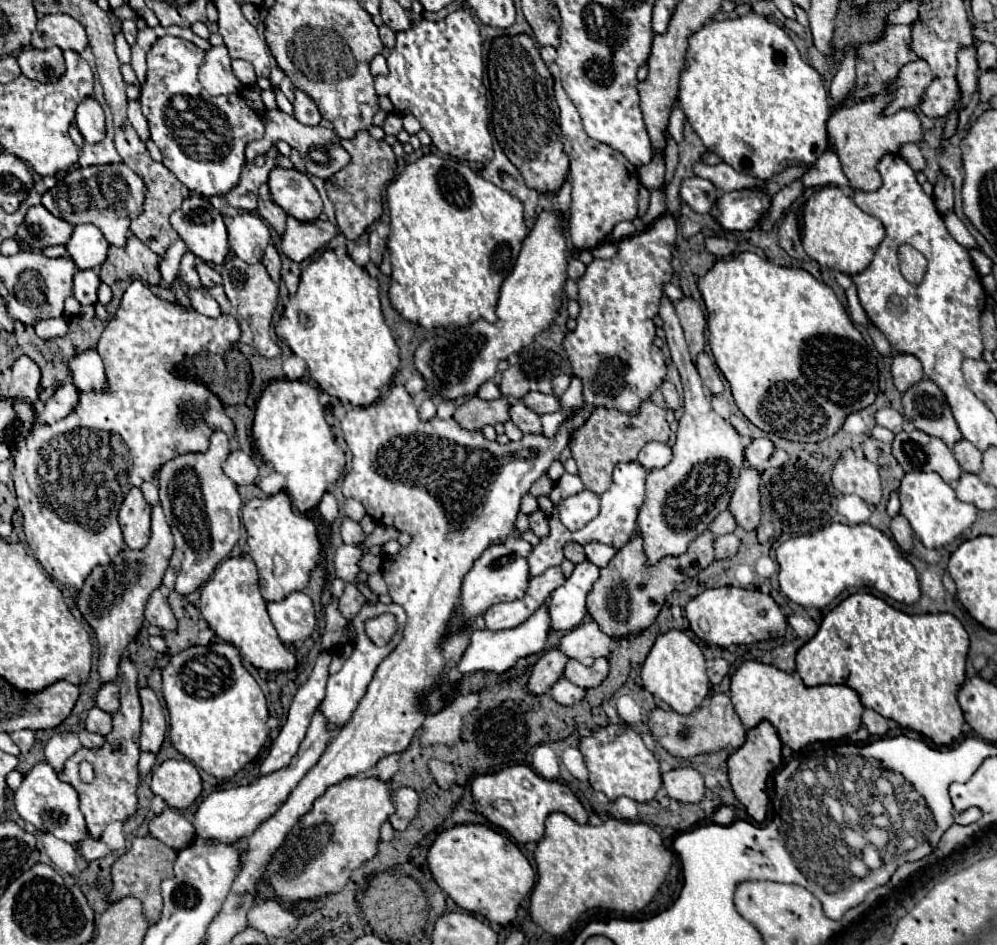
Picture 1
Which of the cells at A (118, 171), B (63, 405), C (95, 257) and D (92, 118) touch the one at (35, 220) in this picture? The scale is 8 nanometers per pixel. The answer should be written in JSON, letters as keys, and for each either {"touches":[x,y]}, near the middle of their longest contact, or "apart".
{"A":{"touches":[57,215]},"B":"apart","C":{"touches":[70,235]},"D":"apart"}

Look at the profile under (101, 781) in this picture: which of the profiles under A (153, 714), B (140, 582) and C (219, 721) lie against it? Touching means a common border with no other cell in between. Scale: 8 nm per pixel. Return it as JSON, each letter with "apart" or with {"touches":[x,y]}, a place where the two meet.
{"A":{"touches":[141,719]},"B":{"touches":[118,664]},"C":"apart"}

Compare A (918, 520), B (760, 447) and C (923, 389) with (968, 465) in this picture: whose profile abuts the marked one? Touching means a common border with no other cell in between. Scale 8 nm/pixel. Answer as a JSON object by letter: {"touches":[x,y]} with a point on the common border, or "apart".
{"A":"apart","B":"apart","C":{"touches":[956,442]}}

